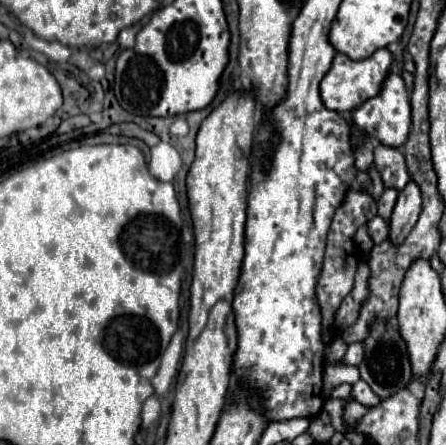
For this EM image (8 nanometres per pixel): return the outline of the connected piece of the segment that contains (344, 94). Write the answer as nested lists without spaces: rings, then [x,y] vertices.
[[[387,48],[373,52],[373,56],[369,56],[365,60],[351,60],[345,54],[335,54],[331,70],[321,80],[321,100],[323,100],[323,104],[329,110],[335,110],[335,112],[355,110],[365,100],[379,94],[379,88],[381,88],[383,80],[387,78],[389,70],[391,70],[391,62],[393,62],[393,56]]]

